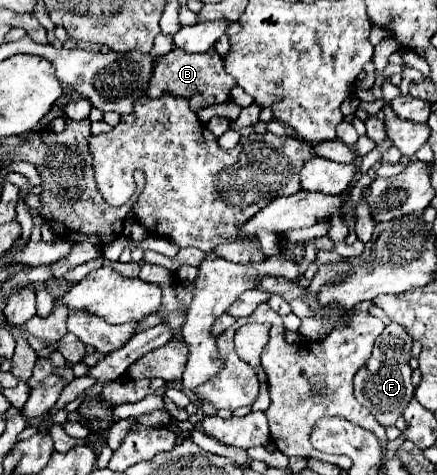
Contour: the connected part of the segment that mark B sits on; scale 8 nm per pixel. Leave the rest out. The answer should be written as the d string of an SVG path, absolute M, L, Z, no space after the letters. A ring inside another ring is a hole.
M174 47L170 53L154 59L154 69L152 69L150 83L146 87L146 95L148 97L160 97L162 93L184 95L190 103L190 109L200 111L208 105L228 101L228 93L234 85L236 85L236 79L226 73L224 61L214 47L208 49L206 53L186 53Z

